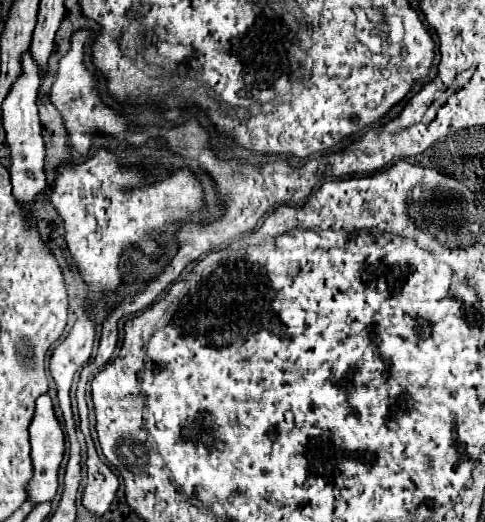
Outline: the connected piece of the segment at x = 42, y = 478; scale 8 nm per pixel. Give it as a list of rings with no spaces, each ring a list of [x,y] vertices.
[[[43,394],[43,396],[37,398],[35,414],[33,414],[33,420],[31,420],[31,426],[29,426],[29,434],[31,434],[31,460],[33,460],[35,474],[33,474],[33,480],[27,486],[27,494],[35,504],[39,504],[39,502],[51,500],[55,496],[55,492],[57,492],[57,472],[59,472],[59,466],[61,466],[61,460],[63,460],[63,454],[65,454],[65,434],[63,434],[61,424],[55,416],[53,402],[51,402],[49,394]]]

